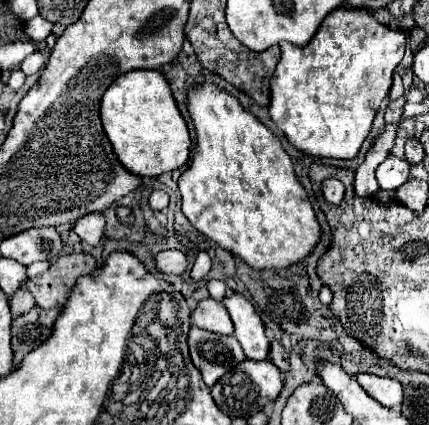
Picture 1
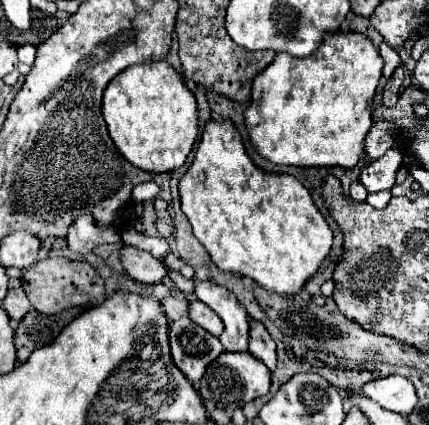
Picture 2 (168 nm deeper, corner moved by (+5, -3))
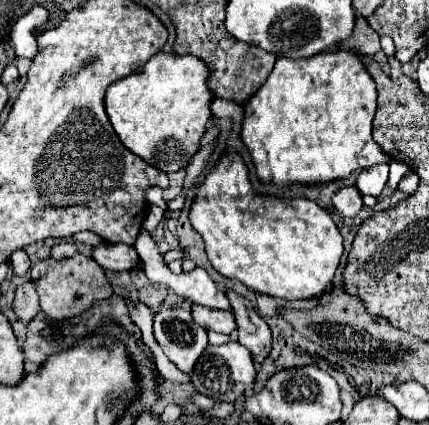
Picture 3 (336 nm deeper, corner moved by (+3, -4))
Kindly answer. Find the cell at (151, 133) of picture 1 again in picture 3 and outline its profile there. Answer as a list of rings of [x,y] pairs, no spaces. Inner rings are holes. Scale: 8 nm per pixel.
[[[165,52],[155,54],[143,68],[113,82],[105,94],[107,116],[123,146],[163,172],[177,172],[189,164],[211,118],[209,104],[205,62],[195,56]]]

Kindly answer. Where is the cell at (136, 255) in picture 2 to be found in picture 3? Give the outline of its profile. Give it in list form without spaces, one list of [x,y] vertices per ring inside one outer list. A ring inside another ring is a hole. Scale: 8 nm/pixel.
[[[101,244],[99,248],[93,250],[93,258],[101,268],[113,272],[139,268],[137,250],[135,246],[129,244]]]

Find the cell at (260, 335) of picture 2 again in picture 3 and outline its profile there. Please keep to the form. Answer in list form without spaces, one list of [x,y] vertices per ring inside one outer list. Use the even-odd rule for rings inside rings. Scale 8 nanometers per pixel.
[[[227,290],[227,296],[231,300],[233,312],[235,312],[235,320],[237,320],[237,332],[239,332],[239,342],[249,348],[249,352],[253,354],[253,360],[257,364],[263,364],[265,358],[271,352],[271,328],[269,324],[257,314],[257,310],[253,308],[253,304]]]

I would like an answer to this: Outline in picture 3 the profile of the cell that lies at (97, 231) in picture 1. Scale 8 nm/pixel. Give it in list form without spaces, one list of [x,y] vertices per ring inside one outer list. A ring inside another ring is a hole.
[[[61,242],[59,246],[53,246],[51,256],[61,260],[61,258],[71,258],[71,256],[75,256],[77,252],[79,252],[79,248],[77,248],[75,242]]]

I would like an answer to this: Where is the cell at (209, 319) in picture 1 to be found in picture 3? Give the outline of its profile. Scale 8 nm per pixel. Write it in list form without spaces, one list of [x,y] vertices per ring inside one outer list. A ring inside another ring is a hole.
[[[193,304],[193,318],[205,330],[231,334],[237,328],[235,316],[231,312],[221,312],[221,310],[213,310],[213,308],[205,308],[205,306],[197,306],[197,304]]]

